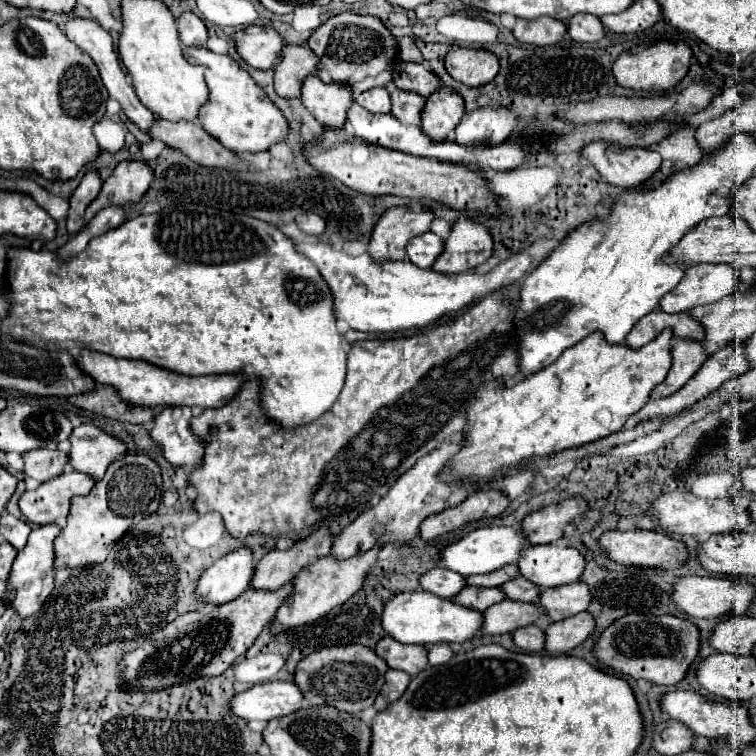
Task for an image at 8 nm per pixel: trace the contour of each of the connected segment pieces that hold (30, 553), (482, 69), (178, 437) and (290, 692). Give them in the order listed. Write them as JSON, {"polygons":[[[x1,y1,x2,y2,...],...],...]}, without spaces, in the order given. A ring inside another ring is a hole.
{"polygons":[[[56,524,52,526,38,526,36,530,32,530,32,534,28,536,26,546,18,552,14,564,12,564,12,572,6,584,6,592,16,592,16,596,12,600,8,600,8,606,14,608,18,612,20,618,28,618,34,616,44,600,50,596,52,588,54,588,54,550,52,550,52,542,54,536,58,536,60,528]],[[458,48,448,52,446,70,466,86,482,86,498,74,498,58,488,50]],[[162,408,154,416,150,438,160,446,162,456,172,466,194,468,202,456,202,444,190,432,192,408]],[[264,682,236,694,230,712,244,720,274,720,300,710,302,698,294,682]]]}

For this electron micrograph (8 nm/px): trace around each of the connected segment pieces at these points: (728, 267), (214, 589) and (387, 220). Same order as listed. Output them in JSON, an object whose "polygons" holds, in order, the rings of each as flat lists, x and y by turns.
{"polygons":[[[694,264,686,270,674,292,660,300,660,310,668,314,686,312,694,306,712,304,728,296,736,286,732,264]],[[240,548,202,572,196,582,196,596,204,604,226,604,238,598,250,588,250,576,254,572,254,556,250,548]],[[396,206,386,210,370,236,368,242,370,258,376,264,406,260,406,244,414,236,428,232,432,220,434,214,430,210,412,212,406,206]]]}

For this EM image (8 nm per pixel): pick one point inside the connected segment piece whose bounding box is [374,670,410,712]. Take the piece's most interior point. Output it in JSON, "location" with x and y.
{"location":[397,681]}

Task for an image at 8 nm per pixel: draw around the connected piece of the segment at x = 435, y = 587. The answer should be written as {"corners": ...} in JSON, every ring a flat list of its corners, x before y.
{"corners":[[434,568,420,578,420,586,422,590,432,592,436,596,454,598,458,592,466,588,466,576,448,568]]}

